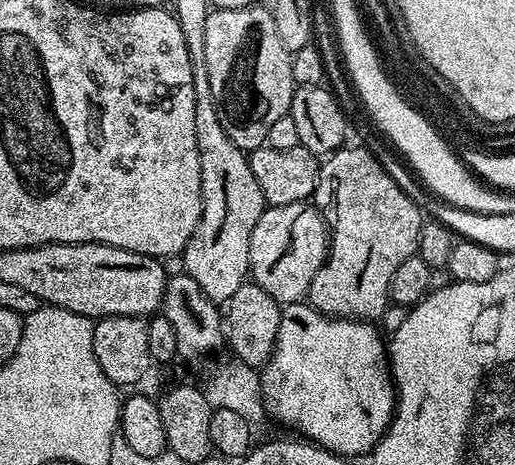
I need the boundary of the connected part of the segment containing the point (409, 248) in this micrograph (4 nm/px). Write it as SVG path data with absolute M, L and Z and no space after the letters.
M342 145L328 156L329 171L333 174L333 219L331 215L331 238L329 241L329 250L325 256L325 264L319 269L319 273L315 273L315 281L311 281L311 289L307 296L309 306L314 307L317 311L322 311L324 315L331 315L335 319L359 319L362 321L377 321L377 318L385 311L385 306L390 306L389 287L392 285L392 278L395 276L395 271L399 269L403 261L416 256L417 246L419 245L419 233L423 216L419 208L413 204L413 199L393 180L394 172L379 163L375 156L362 145L349 147L350 145Z

